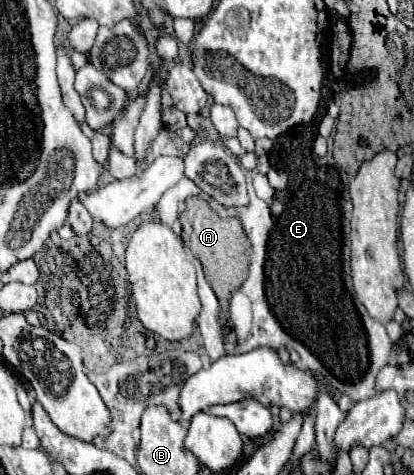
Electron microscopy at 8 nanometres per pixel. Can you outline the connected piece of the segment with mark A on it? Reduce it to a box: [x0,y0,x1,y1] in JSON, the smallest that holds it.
[181,198,251,308]

